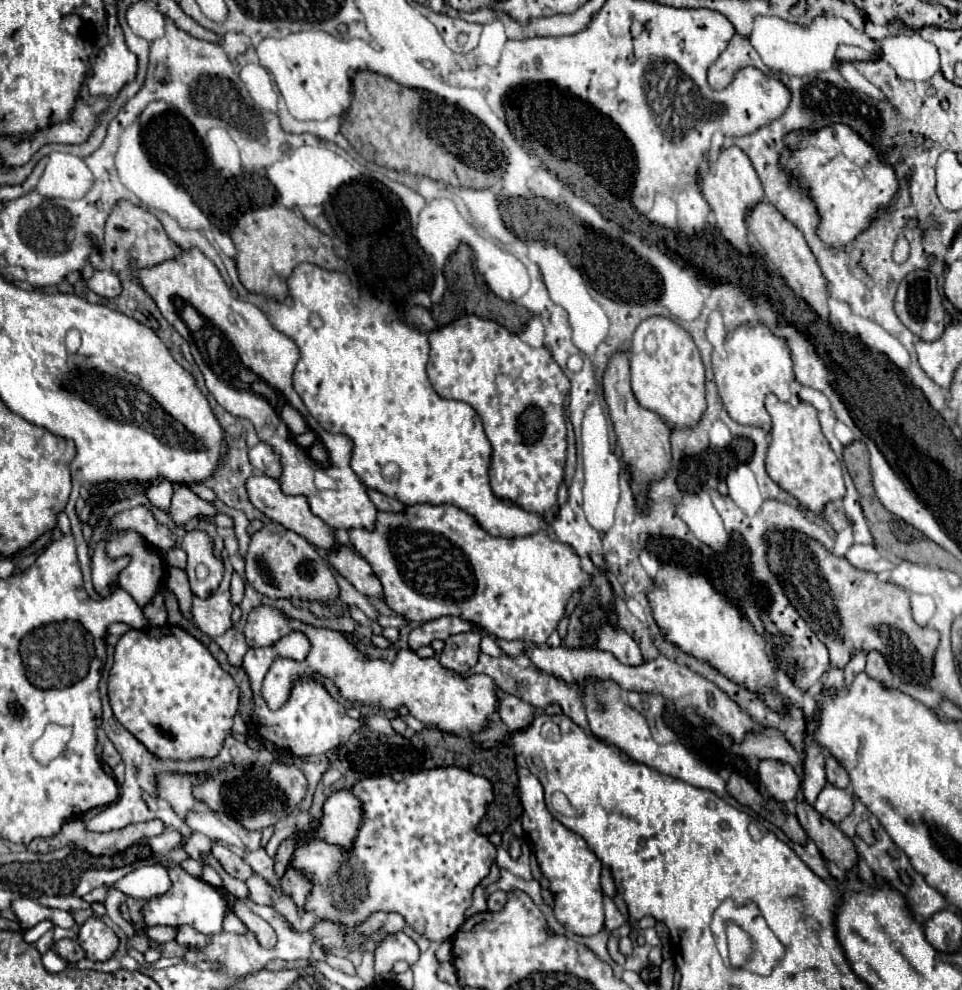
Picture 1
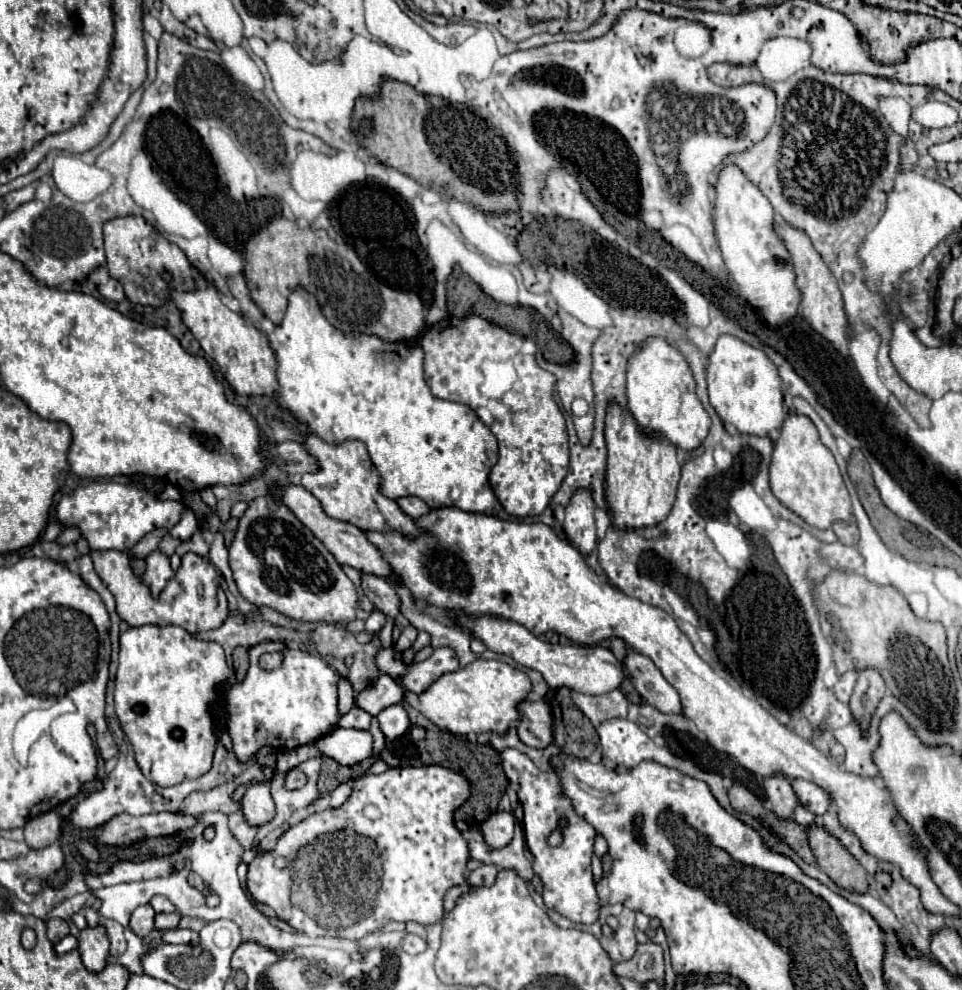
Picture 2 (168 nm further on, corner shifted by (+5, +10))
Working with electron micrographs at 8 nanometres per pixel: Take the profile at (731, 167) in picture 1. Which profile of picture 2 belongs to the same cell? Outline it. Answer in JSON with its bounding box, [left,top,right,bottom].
[716,166,802,326]

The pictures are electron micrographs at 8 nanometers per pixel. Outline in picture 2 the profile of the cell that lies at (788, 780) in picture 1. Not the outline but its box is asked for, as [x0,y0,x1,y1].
[764,776,796,820]

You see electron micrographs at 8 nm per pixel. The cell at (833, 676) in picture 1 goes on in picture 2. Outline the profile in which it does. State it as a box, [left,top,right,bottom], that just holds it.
[794,804,818,830]

